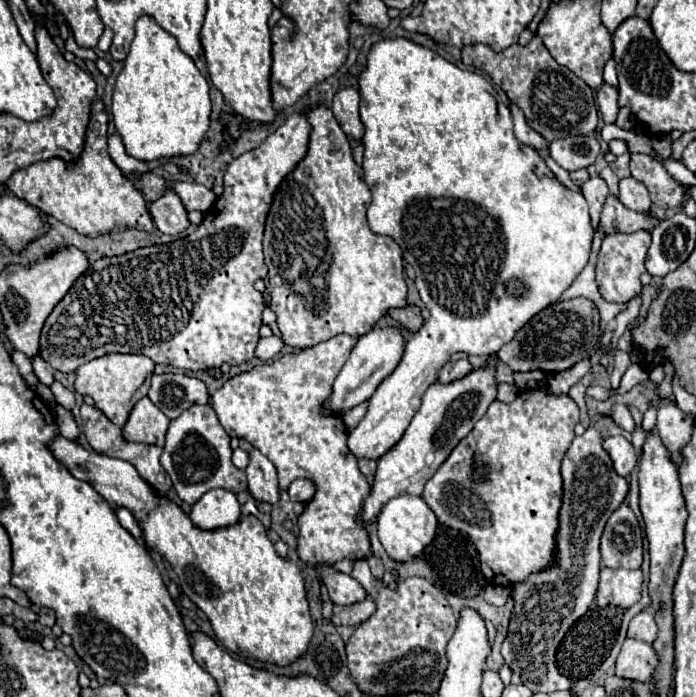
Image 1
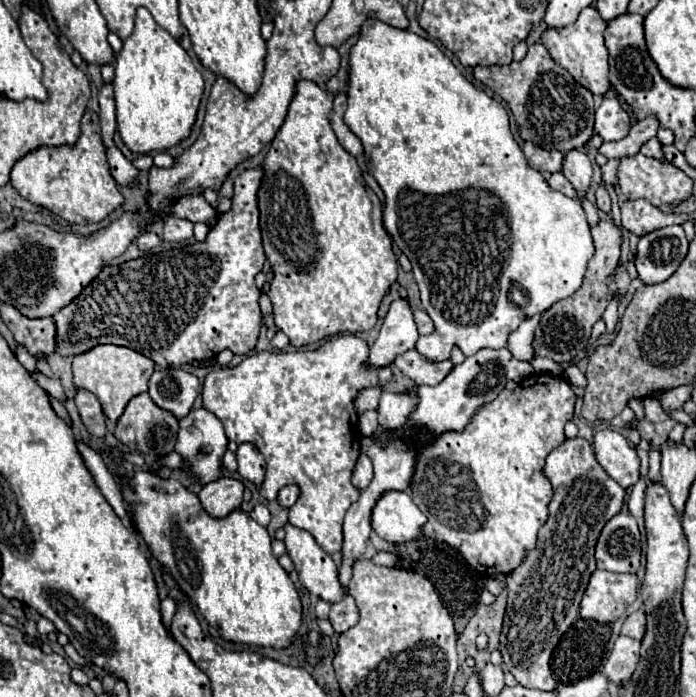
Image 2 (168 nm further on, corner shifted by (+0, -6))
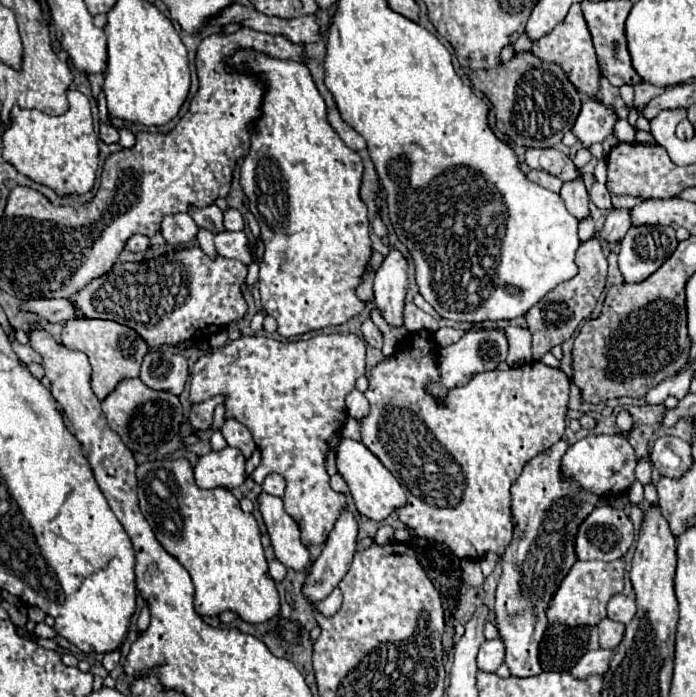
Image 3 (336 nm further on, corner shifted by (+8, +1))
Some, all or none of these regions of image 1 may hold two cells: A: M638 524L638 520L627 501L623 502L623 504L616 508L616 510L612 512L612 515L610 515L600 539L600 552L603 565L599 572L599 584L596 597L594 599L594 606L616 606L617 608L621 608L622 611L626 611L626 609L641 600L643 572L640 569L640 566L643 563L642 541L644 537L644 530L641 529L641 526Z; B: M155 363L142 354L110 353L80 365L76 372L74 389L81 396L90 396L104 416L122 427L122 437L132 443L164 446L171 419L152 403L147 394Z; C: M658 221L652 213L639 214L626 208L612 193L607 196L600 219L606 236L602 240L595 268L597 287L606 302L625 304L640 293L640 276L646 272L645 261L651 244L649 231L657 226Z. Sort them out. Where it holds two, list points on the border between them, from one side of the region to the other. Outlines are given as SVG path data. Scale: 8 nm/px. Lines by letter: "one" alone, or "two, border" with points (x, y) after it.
A: two, border (602, 566), (621, 567), (639, 569)
B: two, border (146, 396), (144, 395), (131, 408), (127, 420), (122, 427)
C: two, border (648, 231), (640, 228), (627, 233), (615, 231), (606, 235)

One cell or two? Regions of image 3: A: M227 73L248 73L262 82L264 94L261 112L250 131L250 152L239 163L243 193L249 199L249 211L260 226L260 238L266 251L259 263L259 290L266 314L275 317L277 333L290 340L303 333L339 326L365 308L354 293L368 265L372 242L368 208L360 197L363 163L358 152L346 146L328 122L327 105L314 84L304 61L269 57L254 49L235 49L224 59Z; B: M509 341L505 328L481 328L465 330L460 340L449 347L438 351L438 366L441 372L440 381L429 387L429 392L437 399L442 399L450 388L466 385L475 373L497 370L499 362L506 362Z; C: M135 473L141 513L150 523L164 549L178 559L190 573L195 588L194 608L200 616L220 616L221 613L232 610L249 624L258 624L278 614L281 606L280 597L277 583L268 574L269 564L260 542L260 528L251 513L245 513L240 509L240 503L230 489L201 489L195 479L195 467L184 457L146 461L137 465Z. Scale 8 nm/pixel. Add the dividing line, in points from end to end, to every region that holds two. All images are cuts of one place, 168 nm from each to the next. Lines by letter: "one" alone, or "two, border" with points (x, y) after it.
A: one
B: one
C: one

